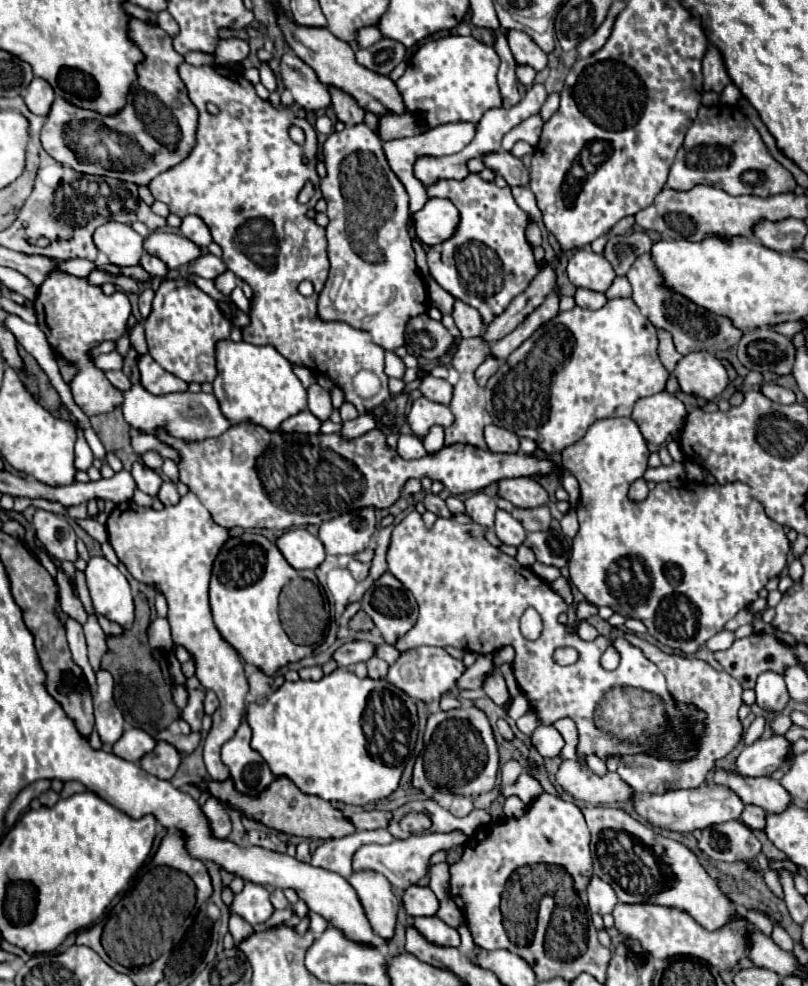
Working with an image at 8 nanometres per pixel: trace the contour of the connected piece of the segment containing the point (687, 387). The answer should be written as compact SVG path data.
M707 351L685 355L677 363L673 375L685 395L697 395L707 401L719 397L729 383L727 369L713 353Z

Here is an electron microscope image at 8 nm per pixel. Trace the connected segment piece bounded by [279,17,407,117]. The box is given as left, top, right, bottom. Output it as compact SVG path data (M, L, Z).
M279 17L279 27L285 35L285 41L295 51L295 55L299 59L303 59L317 73L321 83L325 83L327 87L337 87L337 89L345 91L347 95L351 95L359 103L361 109L371 111L377 117L383 117L389 113L395 113L395 115L407 113L407 107L401 99L401 93L399 93L395 81L391 81L385 75L379 75L375 71L367 71L365 67L359 67L359 63L355 61L355 51L351 49L351 45L337 39L335 35L331 35L329 29L301 27L301 25L291 23L287 17Z

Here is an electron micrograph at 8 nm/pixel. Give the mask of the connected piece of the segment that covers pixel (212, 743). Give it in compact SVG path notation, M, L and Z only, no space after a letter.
M189 491L185 497L181 497L177 505L165 507L161 511L139 507L133 501L115 505L107 519L107 533L109 543L113 545L117 557L127 567L127 571L143 583L157 585L167 599L167 619L157 617L149 627L151 647L171 651L173 641L177 645L183 645L195 657L197 679L201 681L201 685L217 693L221 705L213 713L213 727L205 739L203 759L211 777L229 777L229 767L221 761L219 751L241 725L249 685L243 673L243 663L239 661L239 653L221 637L219 629L213 623L207 595L211 567L215 555L219 553L219 547L223 545L223 541L227 541L227 529L211 523L209 511Z

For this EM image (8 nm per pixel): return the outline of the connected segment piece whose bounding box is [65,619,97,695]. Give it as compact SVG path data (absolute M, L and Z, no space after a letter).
M67 619L65 627L67 627L67 641L69 641L73 661L83 669L85 681L87 681L91 693L95 695L97 683L95 683L95 673L93 673L93 669L89 665L89 659L87 659L87 643L85 643L85 637L83 637L83 627L73 619Z

